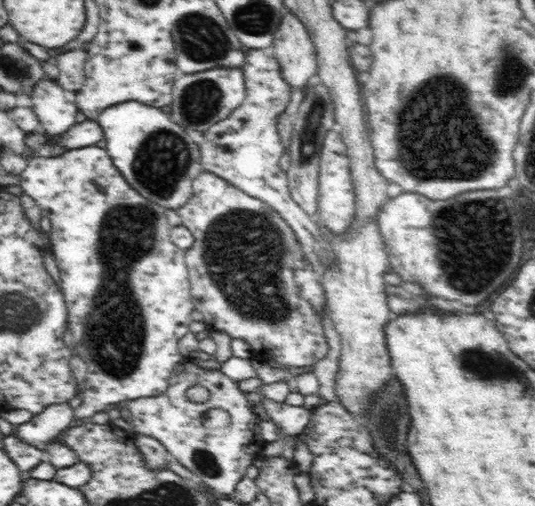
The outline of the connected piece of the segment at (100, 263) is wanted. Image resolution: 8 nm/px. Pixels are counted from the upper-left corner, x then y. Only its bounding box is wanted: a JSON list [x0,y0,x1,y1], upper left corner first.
[19,146,194,419]

